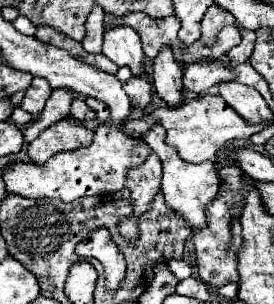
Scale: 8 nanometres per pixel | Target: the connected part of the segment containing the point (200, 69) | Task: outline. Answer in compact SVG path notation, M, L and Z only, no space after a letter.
M221 62L211 64L189 64L183 68L183 90L201 94L215 82L235 80L235 74Z

